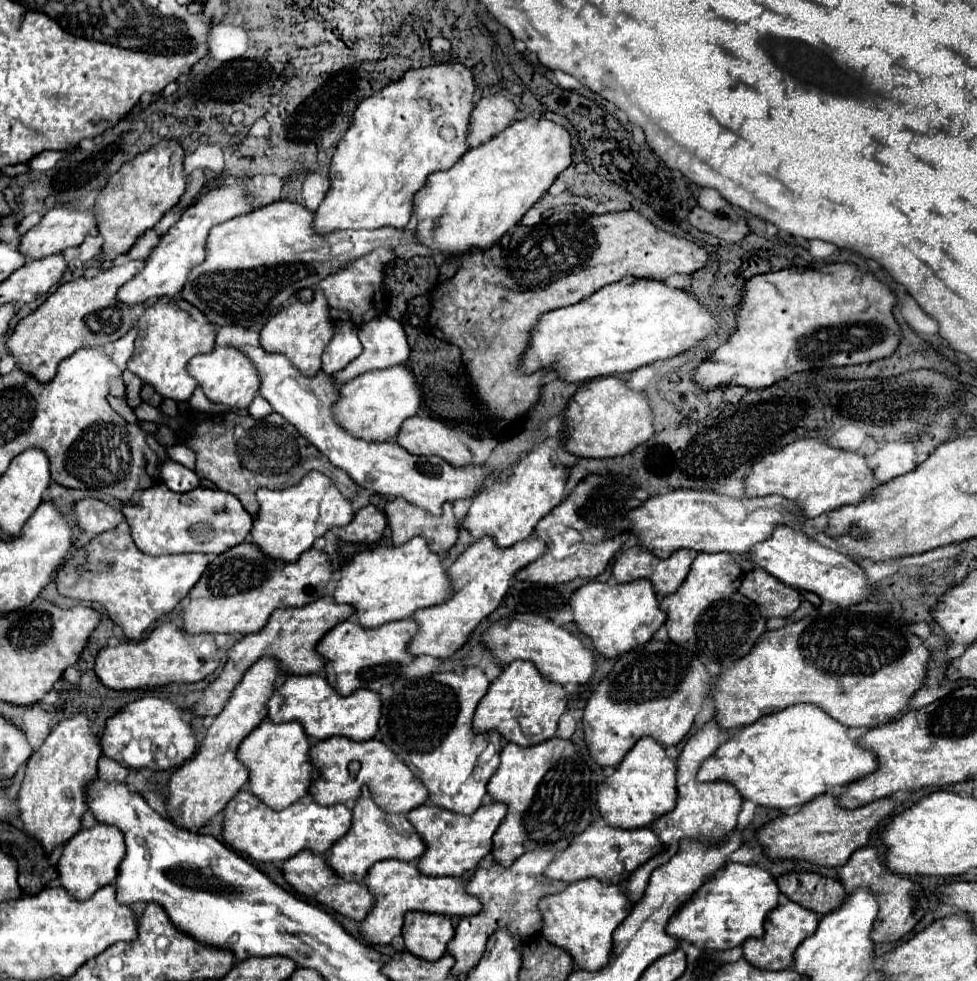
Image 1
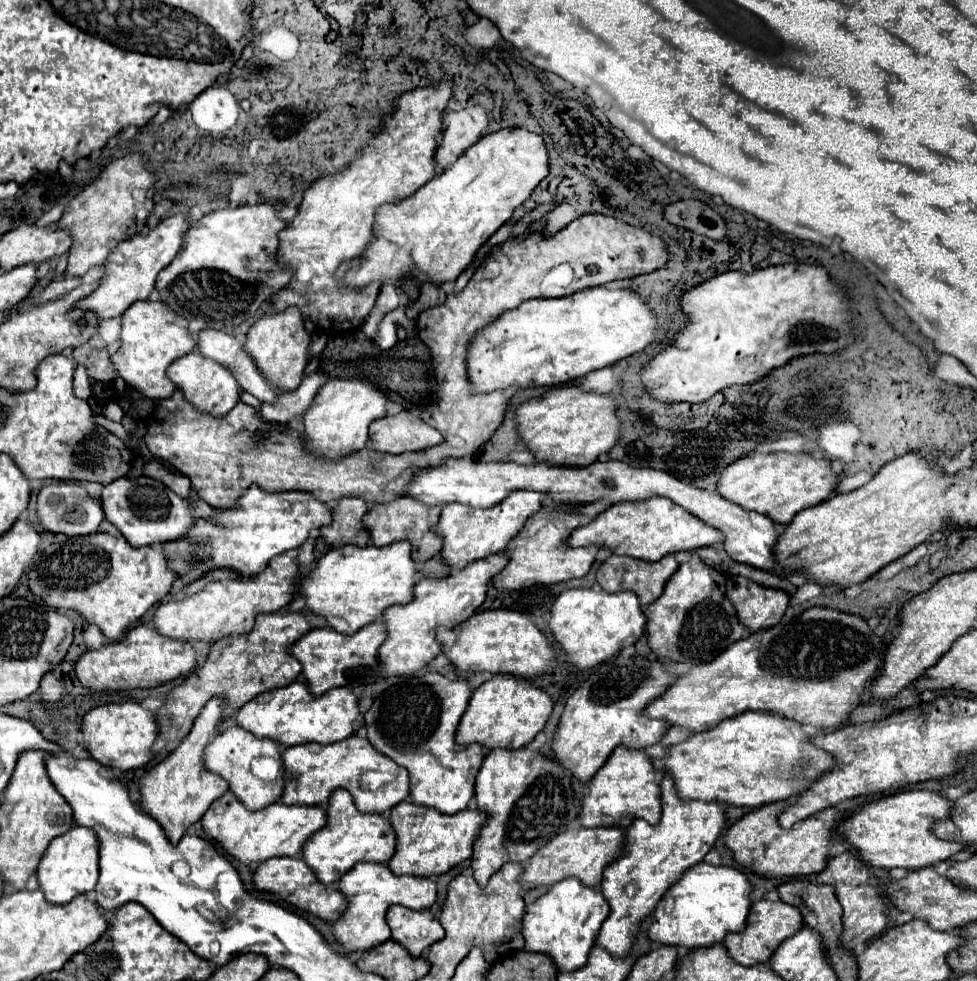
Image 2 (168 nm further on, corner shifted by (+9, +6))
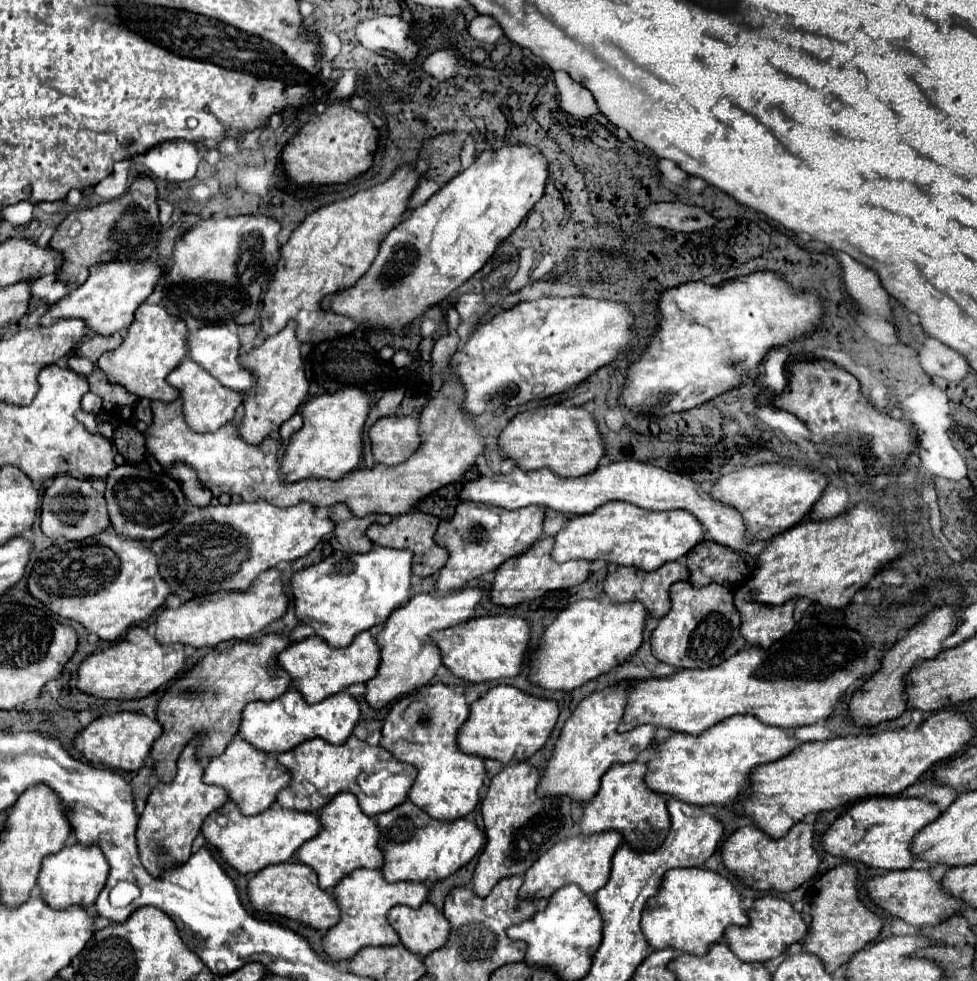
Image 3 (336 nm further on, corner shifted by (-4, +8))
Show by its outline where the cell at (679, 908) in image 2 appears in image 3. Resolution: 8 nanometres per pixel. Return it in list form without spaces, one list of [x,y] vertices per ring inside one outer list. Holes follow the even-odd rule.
[[[675,868],[667,872],[659,894],[643,910],[641,920],[649,946],[655,950],[669,946],[695,956],[707,954],[709,948],[723,938],[725,928],[731,924],[749,924],[747,910],[743,908],[743,896],[729,878],[707,868]]]

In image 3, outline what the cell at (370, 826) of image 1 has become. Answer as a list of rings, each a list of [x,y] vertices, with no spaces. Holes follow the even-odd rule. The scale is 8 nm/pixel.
[[[353,792],[337,794],[319,812],[319,818],[323,818],[323,830],[301,846],[297,858],[299,862],[309,864],[317,872],[319,886],[323,890],[331,890],[337,882],[341,882],[347,874],[351,874],[357,868],[383,868],[383,852],[379,848],[377,820],[369,818],[359,808],[357,796]]]

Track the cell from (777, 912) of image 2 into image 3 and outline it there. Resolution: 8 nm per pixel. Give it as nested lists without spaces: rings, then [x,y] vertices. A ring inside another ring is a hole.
[[[763,896],[755,900],[753,908],[749,910],[751,924],[749,926],[729,926],[725,934],[725,942],[731,946],[731,952],[735,952],[741,960],[771,960],[787,952],[787,948],[799,940],[803,940],[809,932],[809,926],[801,912],[797,912],[789,902],[775,898],[775,896]]]

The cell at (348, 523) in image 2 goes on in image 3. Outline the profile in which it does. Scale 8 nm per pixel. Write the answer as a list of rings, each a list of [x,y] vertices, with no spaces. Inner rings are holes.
[[[339,504],[339,506],[333,506],[331,520],[335,522],[331,546],[337,548],[337,550],[355,554],[355,552],[367,552],[367,550],[373,548],[373,542],[367,538],[365,530],[375,522],[387,524],[391,520],[391,516],[387,516],[387,514],[367,514],[363,518],[357,518],[349,510],[349,506]]]

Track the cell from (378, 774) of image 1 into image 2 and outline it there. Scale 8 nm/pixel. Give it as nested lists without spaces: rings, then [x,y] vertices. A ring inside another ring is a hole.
[[[348,736],[332,744],[298,744],[282,750],[284,760],[284,804],[318,804],[324,806],[336,788],[344,788],[352,794],[360,812],[384,814],[394,804],[402,802],[410,794],[410,780],[406,768],[398,766],[388,756],[380,754],[366,738]]]

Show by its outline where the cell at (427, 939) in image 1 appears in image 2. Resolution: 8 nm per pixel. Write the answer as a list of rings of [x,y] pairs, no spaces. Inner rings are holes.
[[[392,906],[386,912],[386,922],[392,930],[392,940],[402,944],[412,956],[422,956],[434,942],[444,938],[444,928],[430,910]]]

